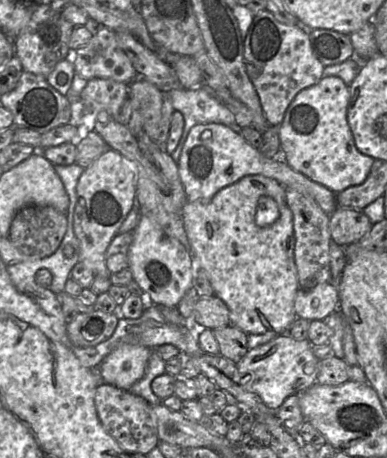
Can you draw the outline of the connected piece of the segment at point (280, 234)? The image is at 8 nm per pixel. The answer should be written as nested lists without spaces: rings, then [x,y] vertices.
[[[249,175],[221,189],[206,202],[186,202],[181,212],[194,266],[205,273],[214,295],[227,306],[230,325],[247,335],[267,332],[282,335],[298,318],[294,311],[299,285],[294,261],[293,217],[286,204],[285,189],[274,179]]]

